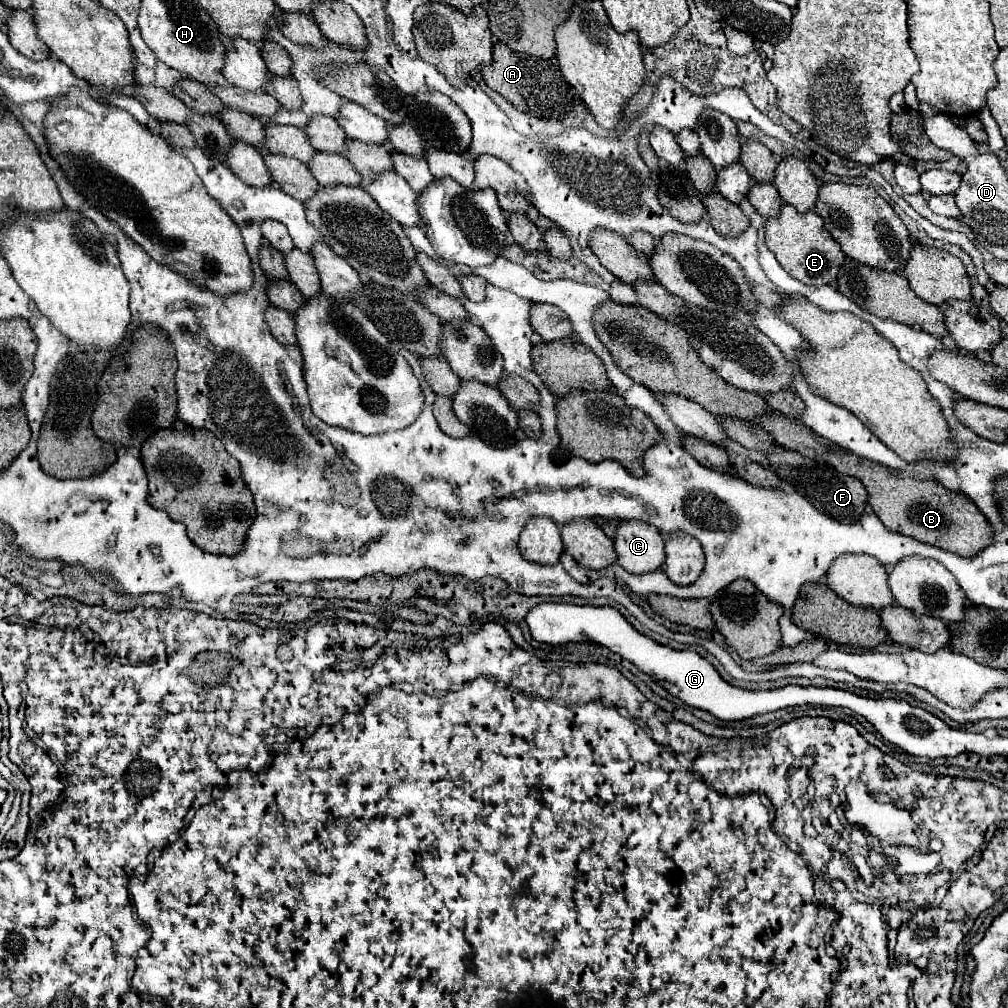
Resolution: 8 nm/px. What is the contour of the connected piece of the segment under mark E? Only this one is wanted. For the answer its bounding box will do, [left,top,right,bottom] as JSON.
[765,204,845,286]

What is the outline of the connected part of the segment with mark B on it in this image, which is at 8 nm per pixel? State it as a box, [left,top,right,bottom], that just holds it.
[827,450,995,558]

